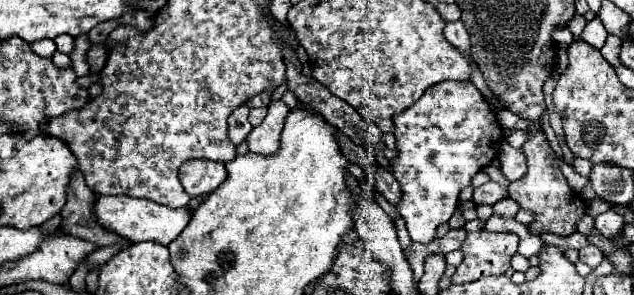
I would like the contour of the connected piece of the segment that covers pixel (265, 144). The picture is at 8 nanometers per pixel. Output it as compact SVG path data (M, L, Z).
M282 99L272 101L268 105L268 115L262 125L254 127L248 135L248 147L258 155L274 155L280 149L280 133L284 129L284 119L288 115L288 107Z

